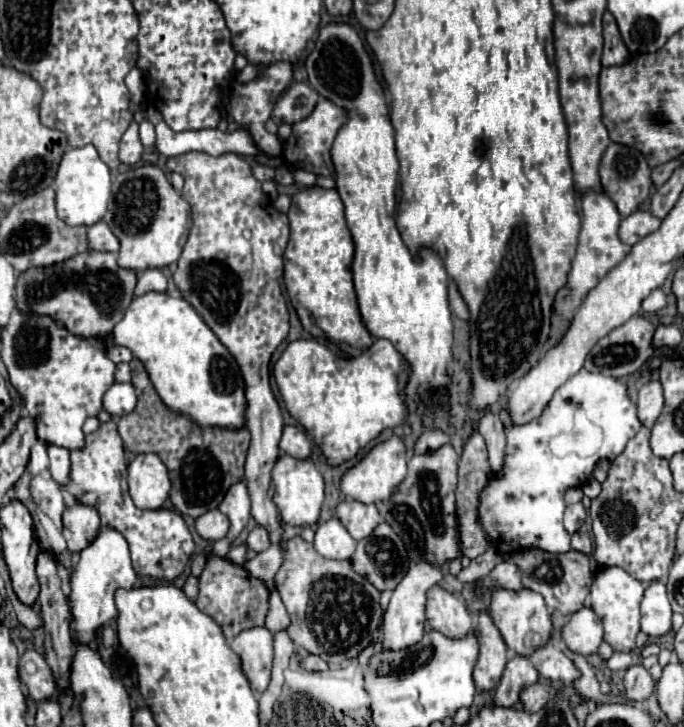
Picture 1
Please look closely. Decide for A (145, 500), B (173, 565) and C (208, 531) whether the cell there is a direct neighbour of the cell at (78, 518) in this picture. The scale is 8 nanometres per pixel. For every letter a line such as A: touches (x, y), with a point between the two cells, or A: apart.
A: apart
B: touches (94, 508)
C: apart

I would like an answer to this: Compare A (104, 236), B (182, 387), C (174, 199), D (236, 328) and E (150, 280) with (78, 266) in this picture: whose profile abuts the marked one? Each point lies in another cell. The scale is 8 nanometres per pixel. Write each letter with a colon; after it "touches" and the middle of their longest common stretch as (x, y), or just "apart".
A: touches (102, 251)
B: touches (122, 316)
C: touches (124, 267)
D: apart
E: touches (135, 284)

